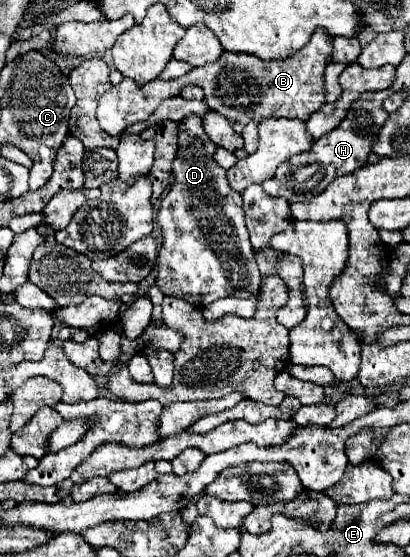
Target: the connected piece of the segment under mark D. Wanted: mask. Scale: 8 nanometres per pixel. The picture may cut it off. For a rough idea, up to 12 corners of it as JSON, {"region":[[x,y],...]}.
{"region":[[196,114],[156,212],[156,284],[202,308],[260,272]]}

